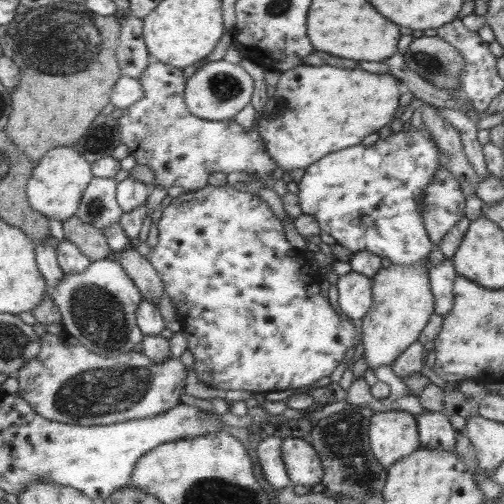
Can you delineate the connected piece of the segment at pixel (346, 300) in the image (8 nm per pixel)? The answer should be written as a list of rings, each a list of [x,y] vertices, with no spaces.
[[[350,271],[340,275],[337,280],[338,304],[350,320],[359,322],[372,306],[371,278]]]

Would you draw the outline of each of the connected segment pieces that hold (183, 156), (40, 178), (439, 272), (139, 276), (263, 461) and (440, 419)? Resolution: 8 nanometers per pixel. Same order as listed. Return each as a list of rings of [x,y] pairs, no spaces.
[[[156,60],[142,71],[138,82],[142,85],[143,97],[132,106],[126,107],[122,116],[117,118],[121,128],[121,144],[126,144],[129,155],[134,156],[137,164],[150,166],[154,173],[154,184],[164,189],[181,186],[186,191],[201,190],[208,185],[208,177],[213,172],[240,171],[254,175],[258,182],[264,182],[266,188],[271,188],[276,182],[273,172],[278,168],[273,158],[266,152],[257,129],[257,122],[254,120],[252,129],[246,131],[235,120],[207,121],[194,116],[185,103],[185,81],[182,69]]]
[[[55,146],[48,150],[33,168],[26,188],[28,202],[32,209],[48,219],[64,222],[78,211],[82,196],[92,180],[91,163],[74,146]]]
[[[444,258],[438,266],[427,270],[432,294],[434,295],[434,314],[446,317],[452,310],[454,302],[453,282],[458,276],[452,259]]]
[[[122,250],[117,254],[116,261],[132,279],[143,300],[149,300],[157,305],[159,299],[166,295],[160,275],[149,260],[141,256],[137,250]]]
[[[269,434],[265,440],[258,443],[255,450],[258,464],[262,467],[262,474],[264,474],[263,483],[275,493],[292,483],[282,461],[283,440],[276,434]]]
[[[427,411],[415,417],[420,448],[451,450],[456,444],[457,430],[452,427],[445,412]]]

